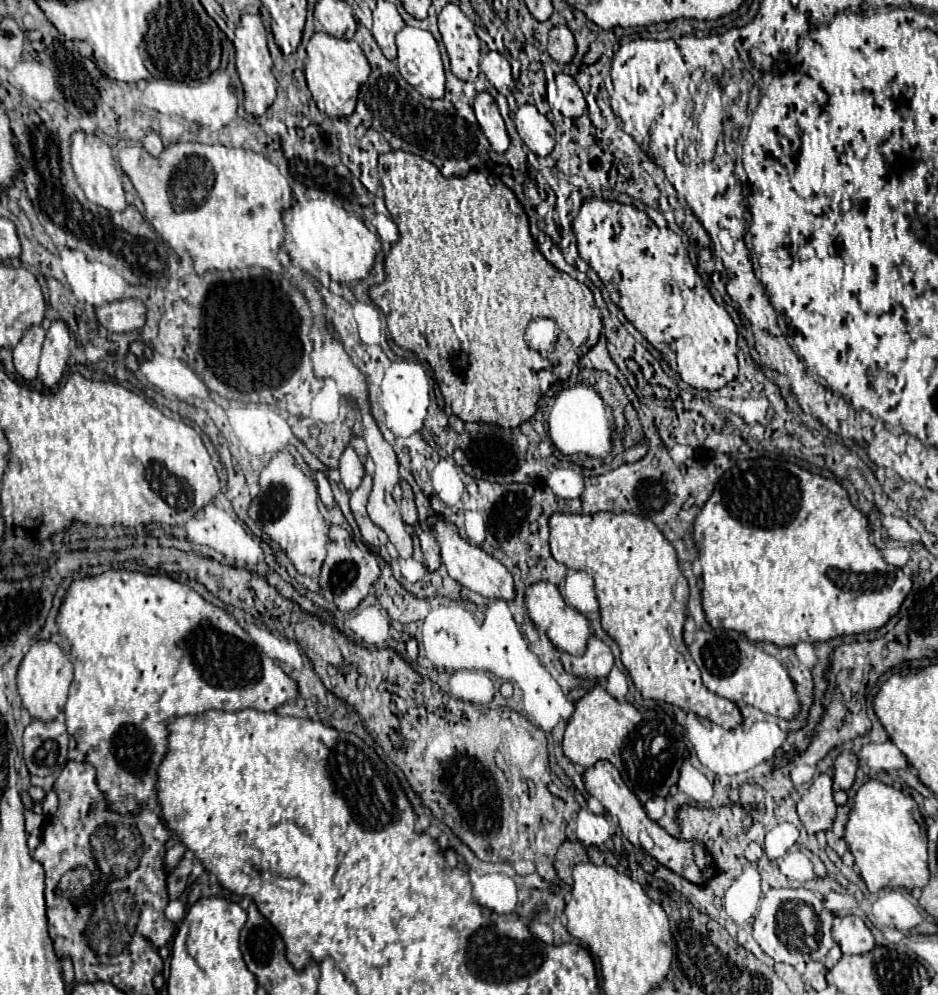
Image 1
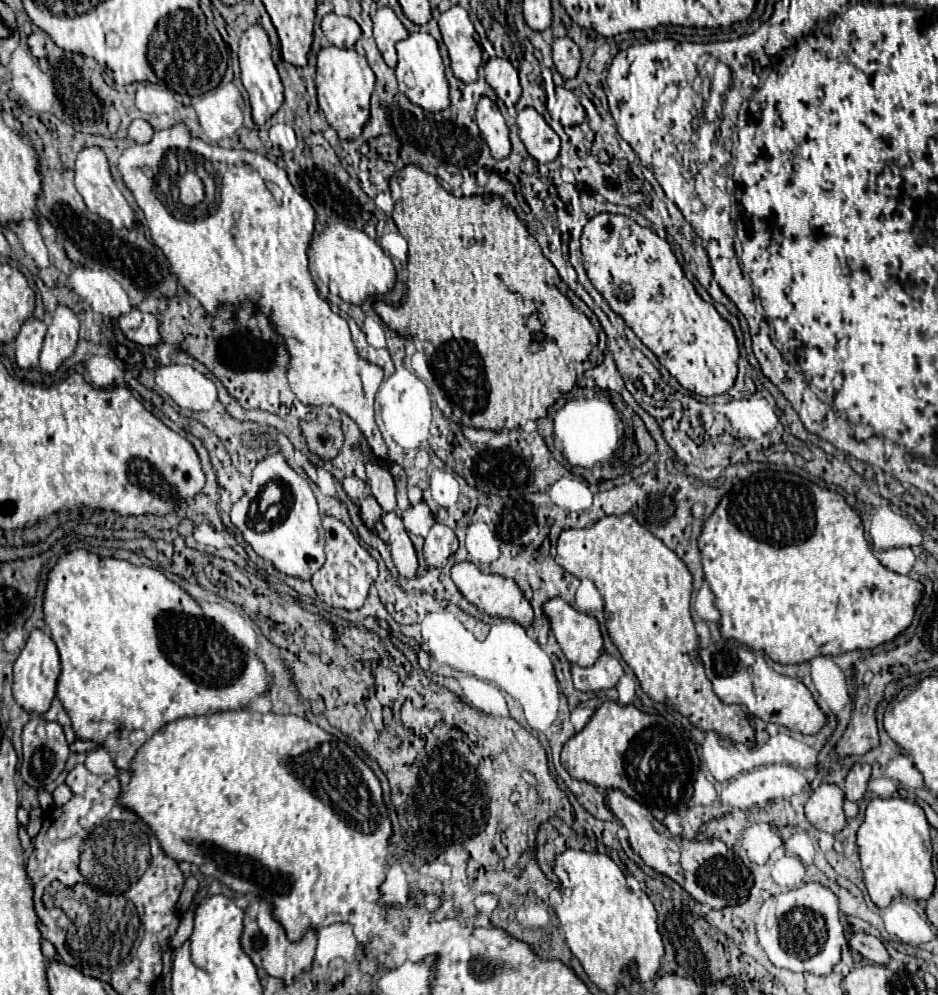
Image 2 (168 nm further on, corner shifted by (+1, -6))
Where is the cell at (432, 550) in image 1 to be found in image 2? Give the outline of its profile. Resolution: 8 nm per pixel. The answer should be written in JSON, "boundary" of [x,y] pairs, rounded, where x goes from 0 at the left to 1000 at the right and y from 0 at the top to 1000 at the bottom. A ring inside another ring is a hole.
{"boundary":[[[463,526],[452,546],[452,560],[456,570],[473,570],[478,560],[486,554],[488,554],[488,542],[484,534],[471,526]]]}

